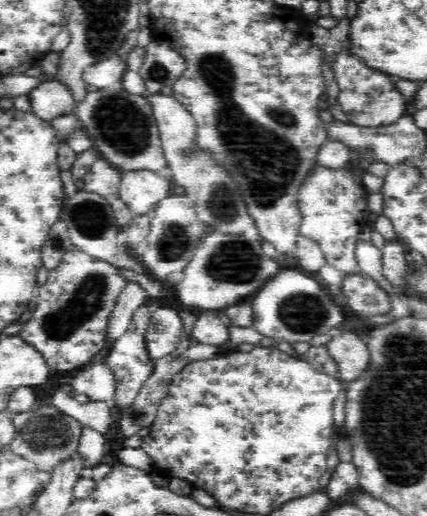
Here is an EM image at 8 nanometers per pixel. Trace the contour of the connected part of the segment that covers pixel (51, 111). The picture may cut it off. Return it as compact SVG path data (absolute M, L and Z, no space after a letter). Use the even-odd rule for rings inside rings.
M53 80L41 82L40 86L28 93L31 102L31 113L39 118L52 121L61 115L72 115L76 107L68 85Z

